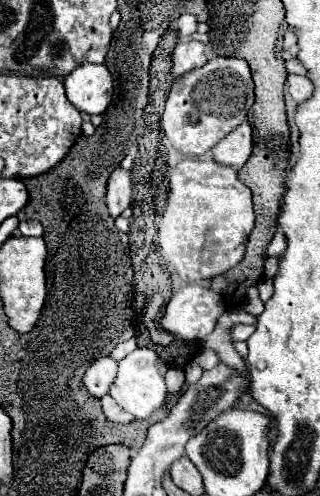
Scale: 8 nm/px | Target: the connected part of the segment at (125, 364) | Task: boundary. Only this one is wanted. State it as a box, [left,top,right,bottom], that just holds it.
[109,348,167,418]

